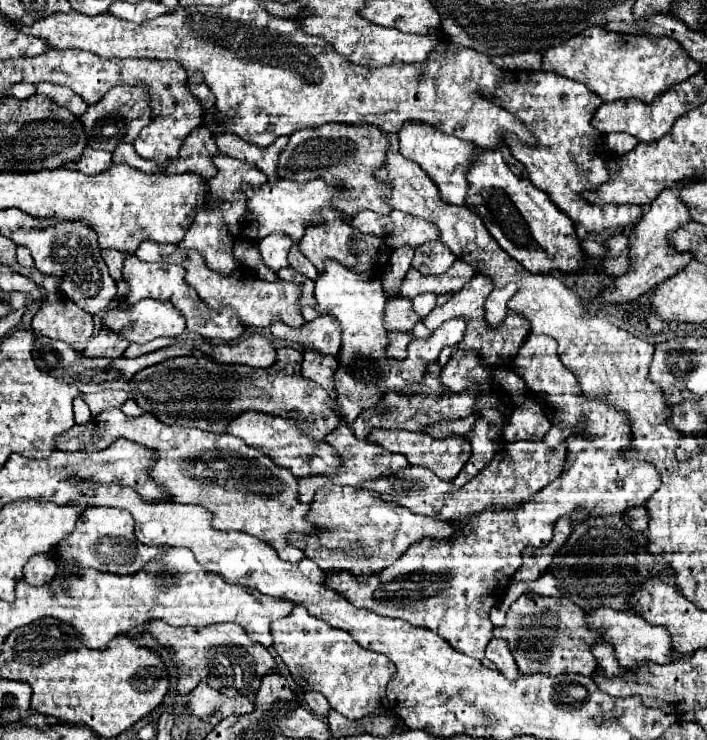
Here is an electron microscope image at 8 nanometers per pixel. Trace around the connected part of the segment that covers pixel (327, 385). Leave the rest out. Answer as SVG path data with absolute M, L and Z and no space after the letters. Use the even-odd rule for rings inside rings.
M315 351L305 353L301 375L311 381L317 381L331 397L335 397L335 371L337 359L333 355L319 355Z

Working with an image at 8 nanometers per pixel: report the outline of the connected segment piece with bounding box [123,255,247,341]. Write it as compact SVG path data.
M129 255L125 259L123 265L123 279L131 285L131 295L127 297L127 301L137 303L141 299L159 299L159 301L169 301L173 303L179 311L183 311L185 319L187 319L187 331L197 333L205 339L217 339L217 341L233 341L239 339L241 335L247 333L247 325L243 325L243 321L239 321L237 313L233 313L233 309L225 307L221 311L213 311L209 309L199 295L185 283L185 269L181 265L173 265L173 263L143 263L139 261L135 255Z

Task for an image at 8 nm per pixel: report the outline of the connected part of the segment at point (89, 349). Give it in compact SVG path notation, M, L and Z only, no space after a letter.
M101 329L95 337L91 337L87 341L85 347L85 357L121 357L125 353L125 349L129 347L129 341L125 341L125 337L117 337L117 333L109 333L109 329Z

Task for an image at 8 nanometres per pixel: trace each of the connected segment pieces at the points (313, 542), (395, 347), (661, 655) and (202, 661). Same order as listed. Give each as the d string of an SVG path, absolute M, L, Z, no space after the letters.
M325 485L319 489L311 501L311 509L307 513L307 521L313 527L327 527L315 535L289 533L287 541L301 549L307 559L317 561L317 565L325 573L347 571L353 577L369 577L379 573L397 561L413 543L421 541L425 535L429 537L449 537L455 527L443 521L435 521L433 517L415 515L409 509L393 503L385 503L375 497L375 493L365 489L349 489L339 485Z
M389 331L389 349L387 349L387 357L393 357L393 359L407 357L407 345L409 345L409 341L411 341L411 333Z
M601 607L587 613L587 625L589 629L601 631L601 641L611 643L615 649L615 657L621 667L629 669L637 661L651 661L651 663L669 663L671 661L671 637L665 629L649 625L643 617L635 615L633 611L619 611L611 607Z
M149 621L145 625L145 631L159 645L171 649L173 661L177 665L177 695L185 695L195 685L207 683L219 693L225 693L227 697L235 697L237 693L251 697L257 693L261 677L277 669L273 655L263 645L253 643L247 637L247 633L235 623L217 623L205 627L173 627L165 621Z

